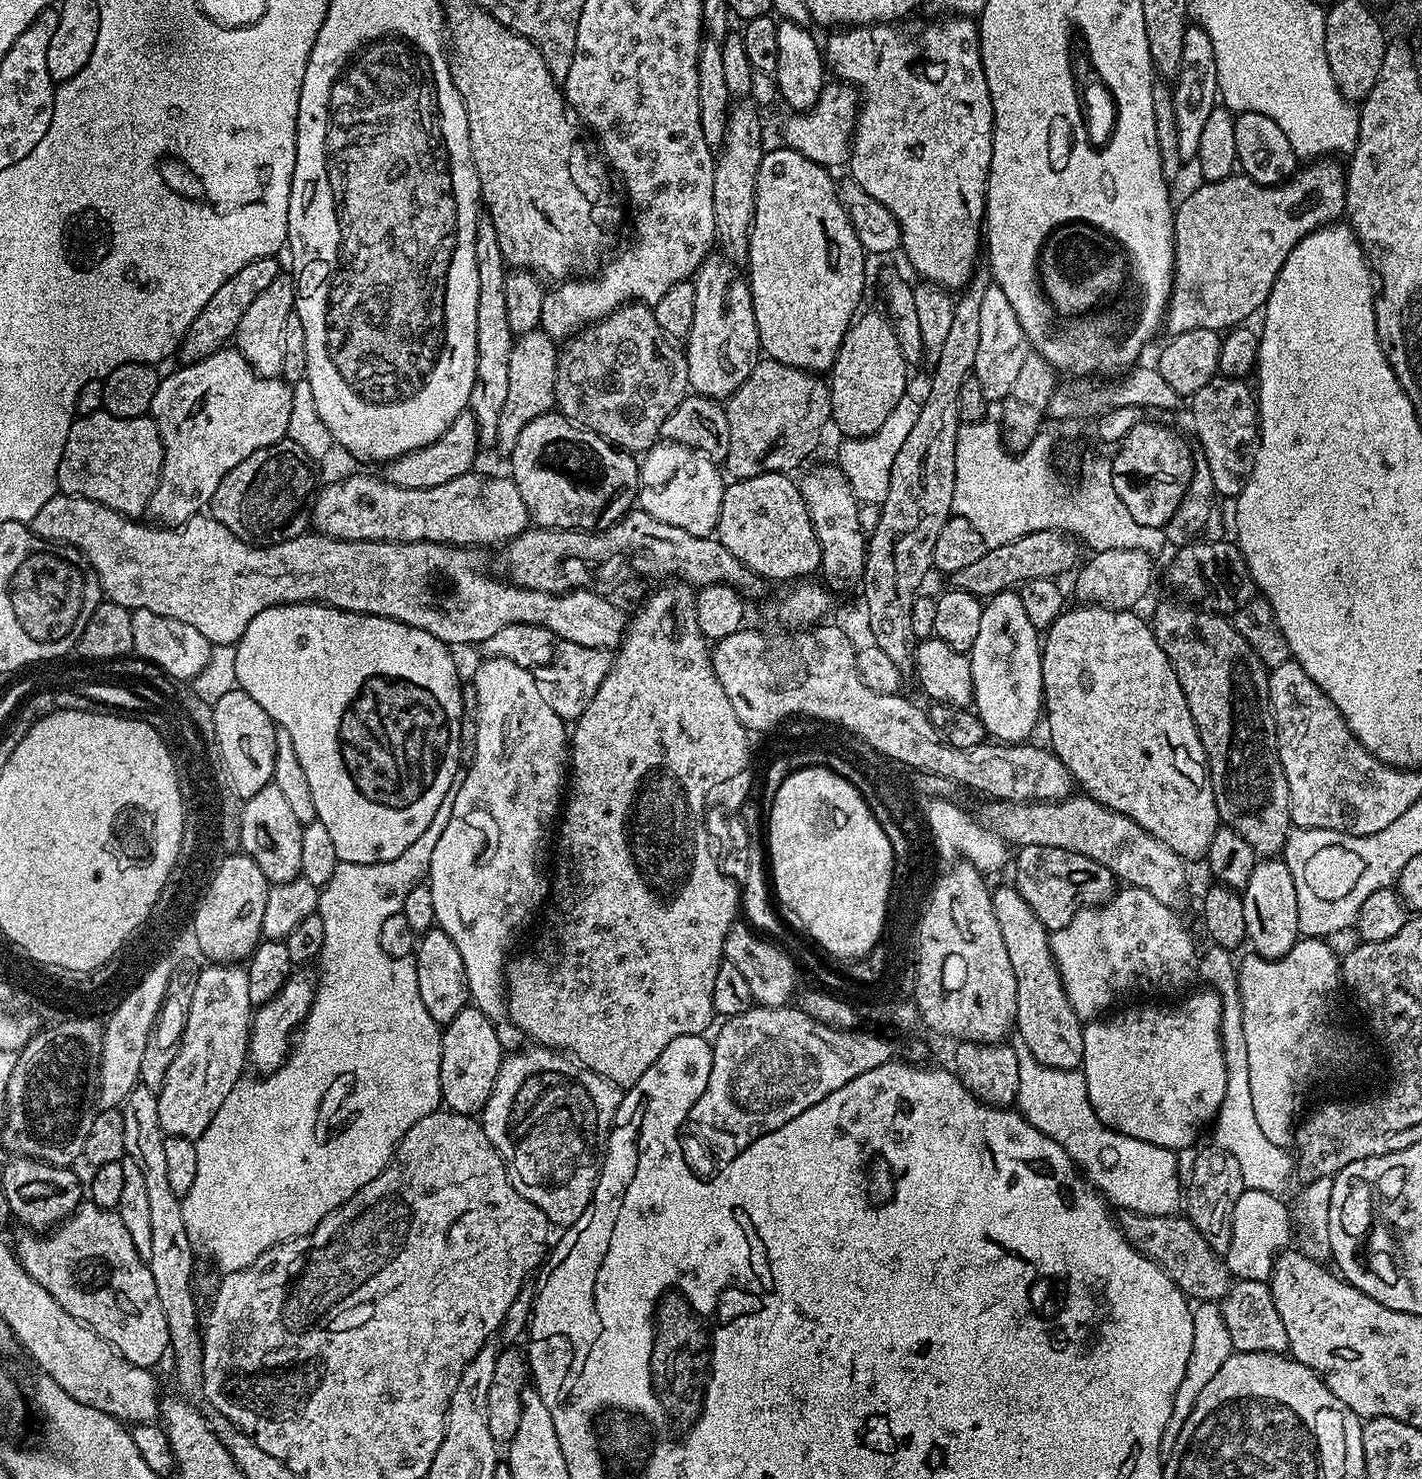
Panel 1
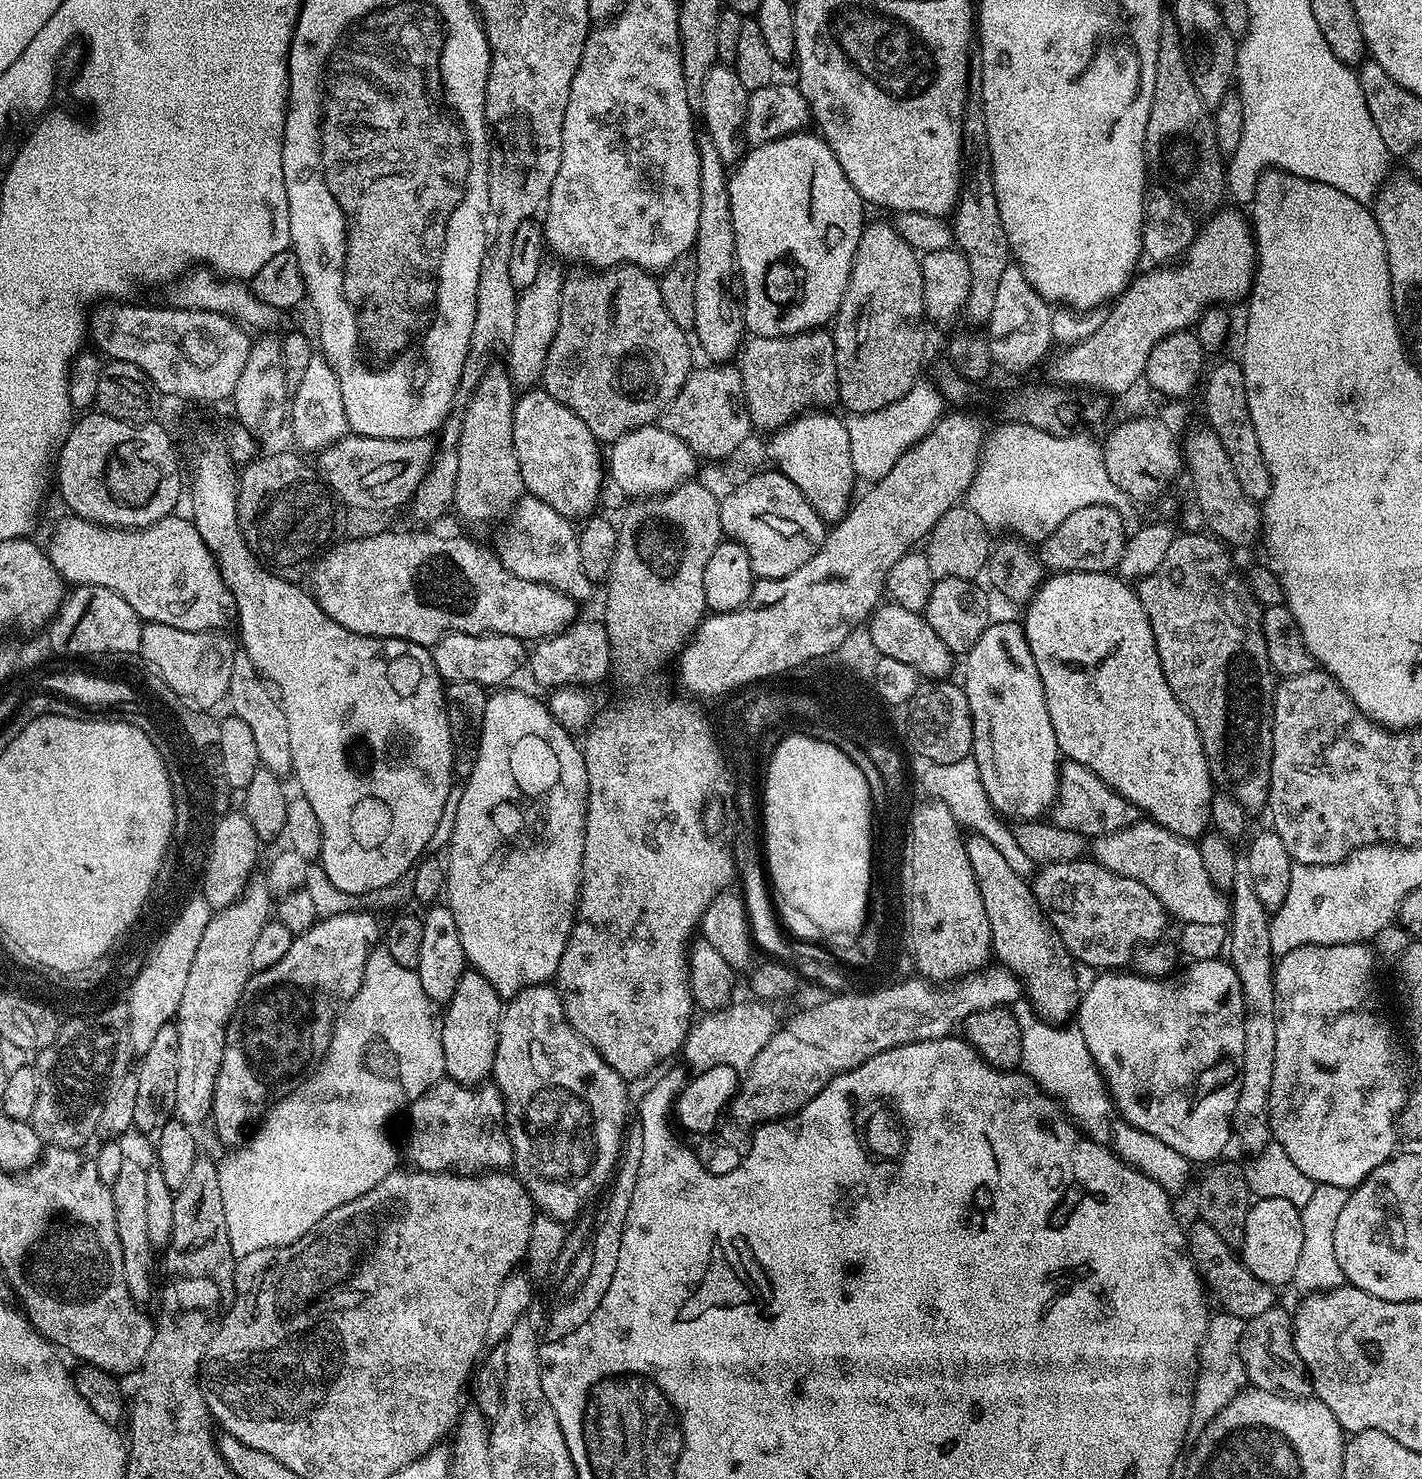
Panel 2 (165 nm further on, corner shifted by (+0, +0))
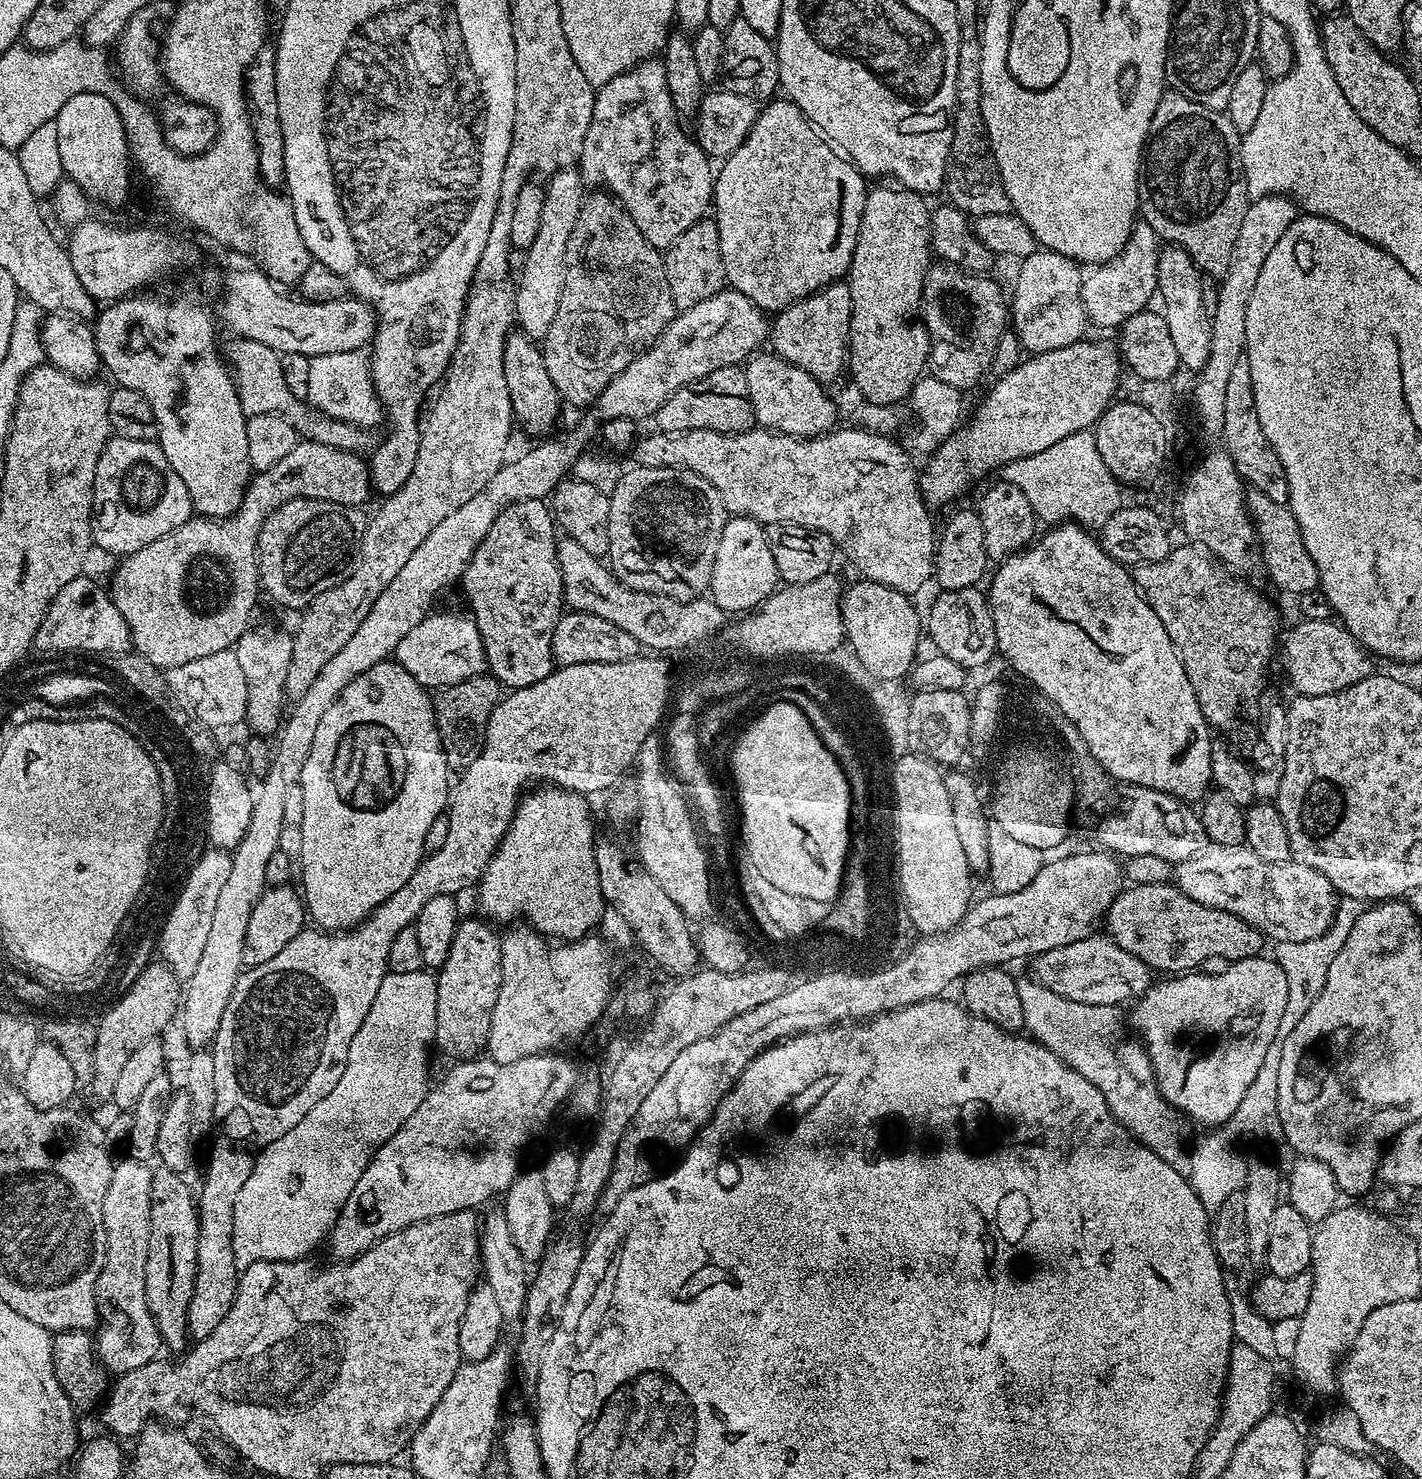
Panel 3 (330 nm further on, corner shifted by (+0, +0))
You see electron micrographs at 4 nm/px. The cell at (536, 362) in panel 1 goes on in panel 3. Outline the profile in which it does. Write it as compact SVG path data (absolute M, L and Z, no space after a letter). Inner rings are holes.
M575 167L563 168L547 177L542 202L542 222L538 225L538 235L523 253L524 269L520 272L520 285L515 285L516 324L531 340L540 342L558 314L558 298L562 294L562 282L566 270L566 242L570 242L570 230L578 222L580 205L586 195L584 179Z

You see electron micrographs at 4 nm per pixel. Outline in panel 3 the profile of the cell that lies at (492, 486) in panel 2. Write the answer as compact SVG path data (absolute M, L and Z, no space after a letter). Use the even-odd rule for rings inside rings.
M543 499L514 501L494 519L465 567L462 585L472 607L472 620L478 626L478 634L482 634L486 668L505 689L525 688L546 678L554 670L554 626L560 621L565 607L564 579L556 557L557 543L558 528L549 505Z

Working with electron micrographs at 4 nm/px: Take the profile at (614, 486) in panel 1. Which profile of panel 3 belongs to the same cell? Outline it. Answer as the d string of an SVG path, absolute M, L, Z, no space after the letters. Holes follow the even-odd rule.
M519 330L509 332L502 358L502 370L506 374L506 390L510 390L515 423L519 427L521 424L530 435L536 436L534 438L551 433L552 423L560 416L562 401L554 382L550 382L550 374L546 374L546 362L541 345L531 340L525 332Z

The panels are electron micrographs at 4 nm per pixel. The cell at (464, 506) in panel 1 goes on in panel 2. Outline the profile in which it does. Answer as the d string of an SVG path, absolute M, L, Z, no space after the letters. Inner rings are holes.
M525 494L521 496L508 522L494 547L495 555L499 556L506 571L523 580L549 584L554 590L577 602L591 598L594 581L584 572L580 537L573 521L558 514L558 510L546 506L546 502L536 496Z

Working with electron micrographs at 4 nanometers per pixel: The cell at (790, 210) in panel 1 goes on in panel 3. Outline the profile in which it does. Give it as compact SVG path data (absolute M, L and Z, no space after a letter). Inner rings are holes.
M776 98L765 103L759 109L754 126L750 134L746 134L746 142L734 150L734 154L723 157L724 164L714 176L714 219L718 226L718 238L722 250L722 266L727 287L734 292L746 294L754 306L758 306L766 314L781 312L783 308L790 307L794 302L805 300L810 294L814 294L819 288L825 288L828 284L843 281L848 275L848 268L852 264L854 246L858 238L858 230L862 222L862 210L868 197L866 177L860 172L851 160L845 158L798 110L798 106L787 98Z

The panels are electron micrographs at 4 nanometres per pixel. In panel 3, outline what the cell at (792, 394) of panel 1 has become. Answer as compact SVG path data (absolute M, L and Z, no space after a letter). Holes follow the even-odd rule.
M846 282L828 284L810 294L805 300L794 302L788 308L775 313L770 324L771 351L786 362L806 370L818 383L828 386L846 368L848 335L854 310L854 298L850 298L850 286Z

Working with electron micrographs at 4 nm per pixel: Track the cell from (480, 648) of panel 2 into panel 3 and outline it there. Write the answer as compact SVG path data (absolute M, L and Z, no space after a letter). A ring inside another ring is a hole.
M436 612L428 614L424 620L415 626L414 630L406 634L396 646L394 659L416 679L423 688L439 690L449 688L466 678L479 676L485 671L484 647L482 646L482 634L478 634L478 626L472 620L471 615L455 616L452 612Z

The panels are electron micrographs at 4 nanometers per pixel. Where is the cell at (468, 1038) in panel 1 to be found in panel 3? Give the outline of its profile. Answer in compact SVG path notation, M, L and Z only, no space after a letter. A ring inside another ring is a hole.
M464 918L456 925L450 954L446 954L446 962L436 976L434 1044L446 1055L456 1056L452 1058L476 1058L487 1049L490 1018L494 1018L494 1002L498 1002L502 982L501 937L498 932L496 936L497 929L491 923L480 920Z

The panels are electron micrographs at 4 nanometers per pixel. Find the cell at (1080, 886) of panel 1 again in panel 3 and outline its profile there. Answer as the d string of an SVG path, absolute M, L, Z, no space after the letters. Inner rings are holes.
M1175 883L1154 885L1133 884L1125 887L1115 898L1106 913L1107 935L1122 950L1134 954L1156 974L1183 974L1199 969L1203 960L1211 956L1225 956L1225 961L1241 960L1261 955L1265 937L1250 927L1242 918L1214 910L1194 902L1182 894Z

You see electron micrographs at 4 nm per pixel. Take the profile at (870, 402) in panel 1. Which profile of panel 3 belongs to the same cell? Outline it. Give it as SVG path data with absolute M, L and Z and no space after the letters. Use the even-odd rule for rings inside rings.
M891 186L892 188L868 188L868 197L862 210L862 222L858 230L858 238L854 246L852 264L848 268L846 283L850 286L850 298L854 298L854 310L850 322L850 334L848 335L848 358L846 361L847 371L852 371L852 380L856 383L858 391L864 395L863 399L874 404L897 405L898 400L905 401L912 395L912 388L921 377L925 375L928 363L928 351L932 345L932 339L928 337L928 327L922 319L922 301L924 299L924 279L933 259L932 250L932 213L930 204L927 204L925 197L918 192L911 192L908 188Z

